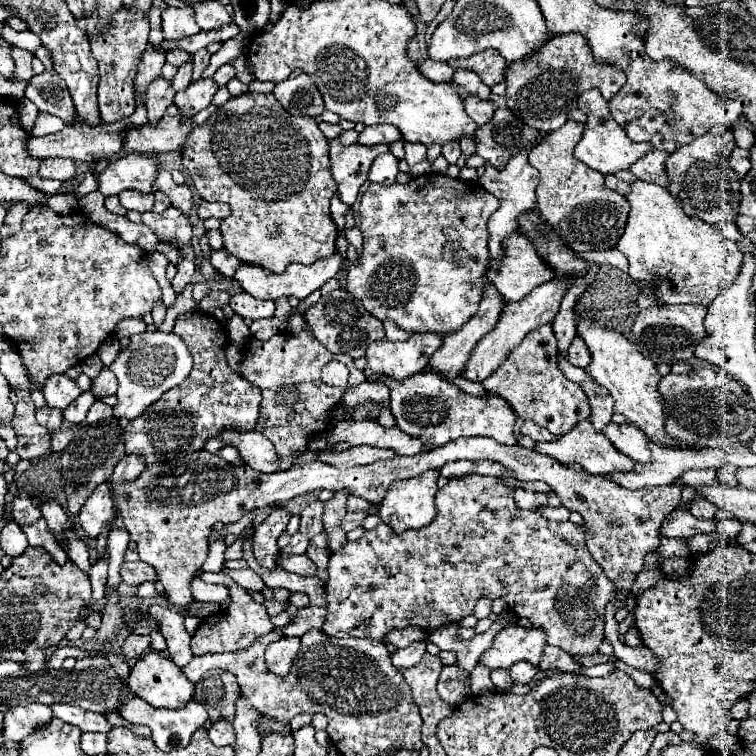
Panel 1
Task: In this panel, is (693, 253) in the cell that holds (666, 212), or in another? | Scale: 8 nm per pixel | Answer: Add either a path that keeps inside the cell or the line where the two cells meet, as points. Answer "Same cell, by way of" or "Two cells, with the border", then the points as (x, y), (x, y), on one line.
Same cell, by way of (680, 233)

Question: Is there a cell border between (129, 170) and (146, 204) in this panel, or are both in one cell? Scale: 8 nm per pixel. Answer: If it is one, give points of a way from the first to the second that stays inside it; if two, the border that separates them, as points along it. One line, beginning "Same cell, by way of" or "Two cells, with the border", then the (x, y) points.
Two cells, with the border (118, 195), (121, 192), (130, 189), (132, 191), (154, 193)

